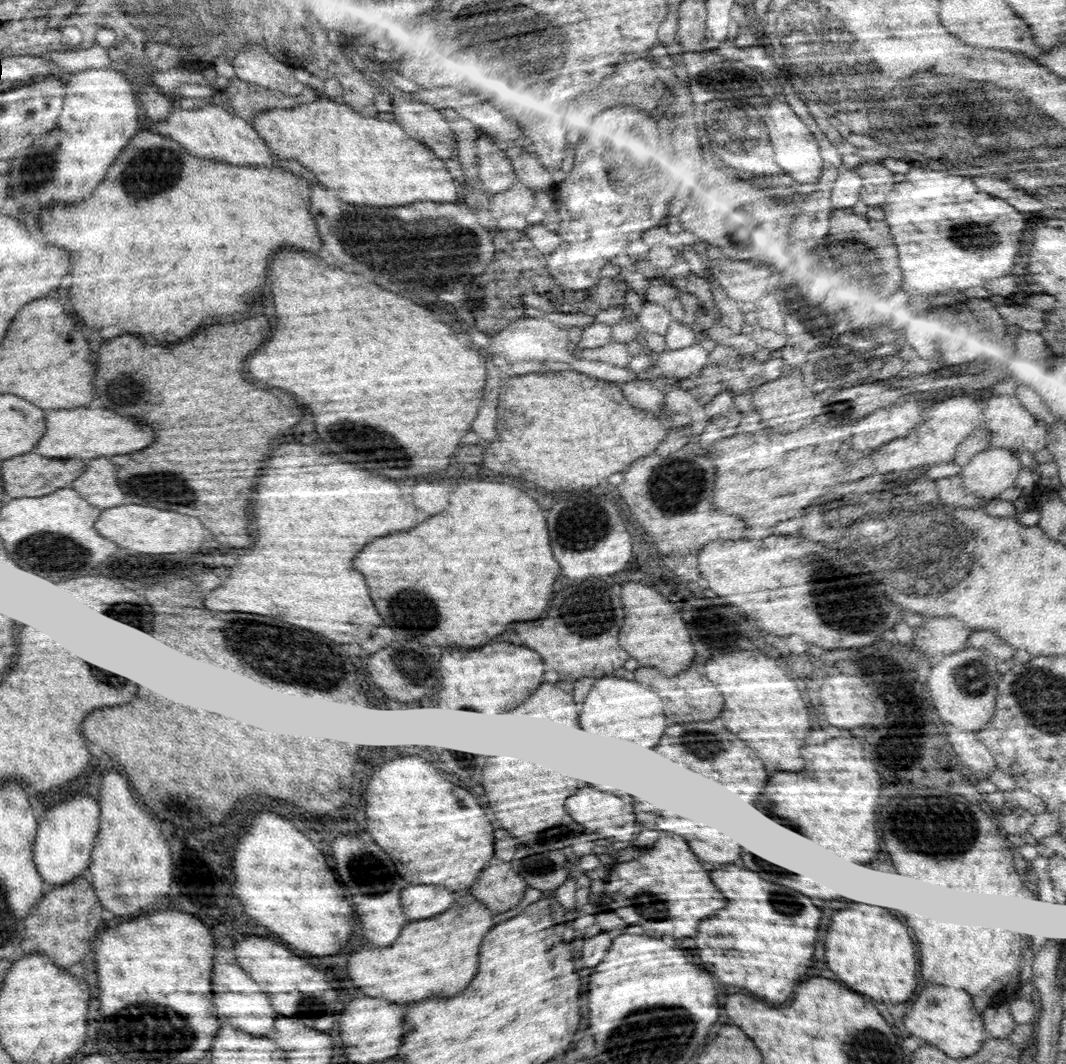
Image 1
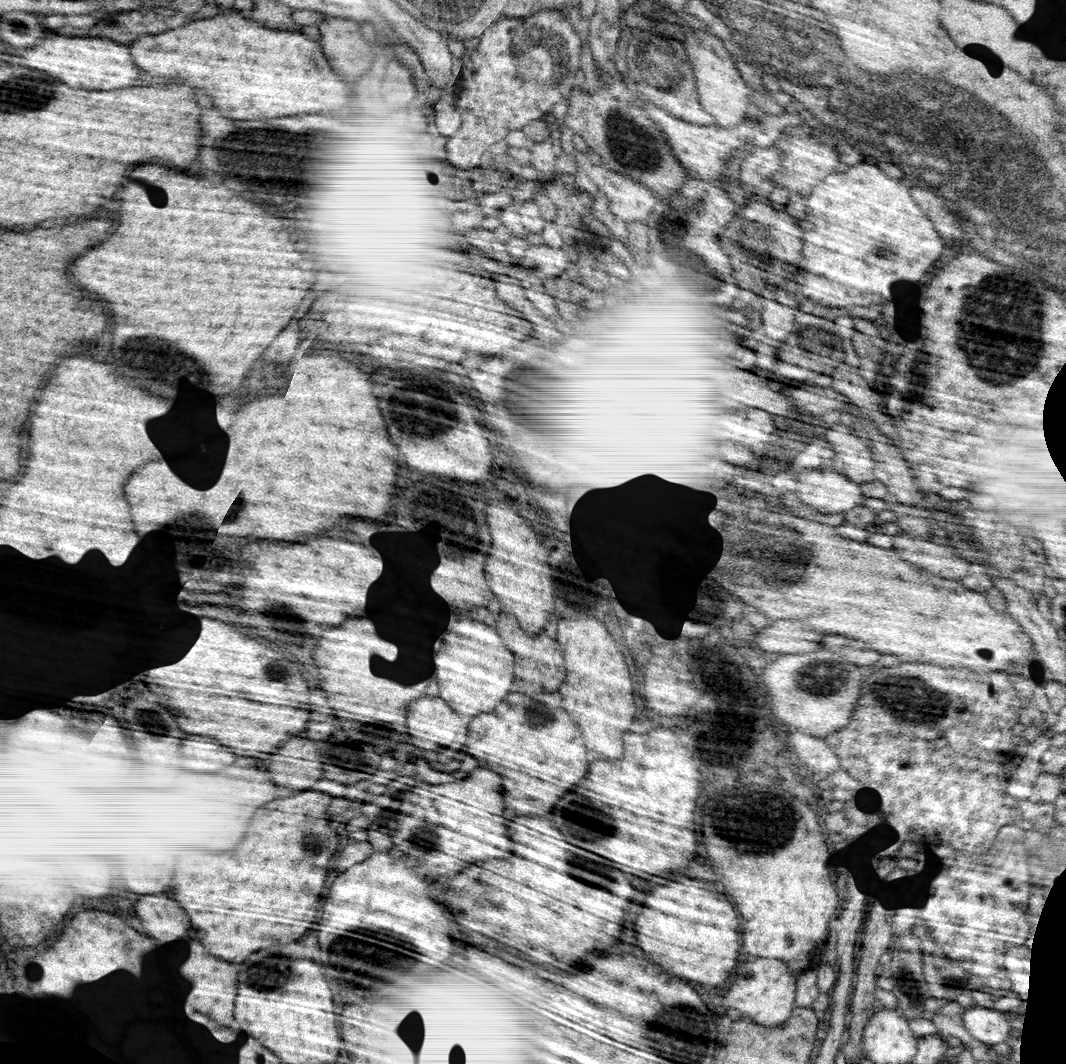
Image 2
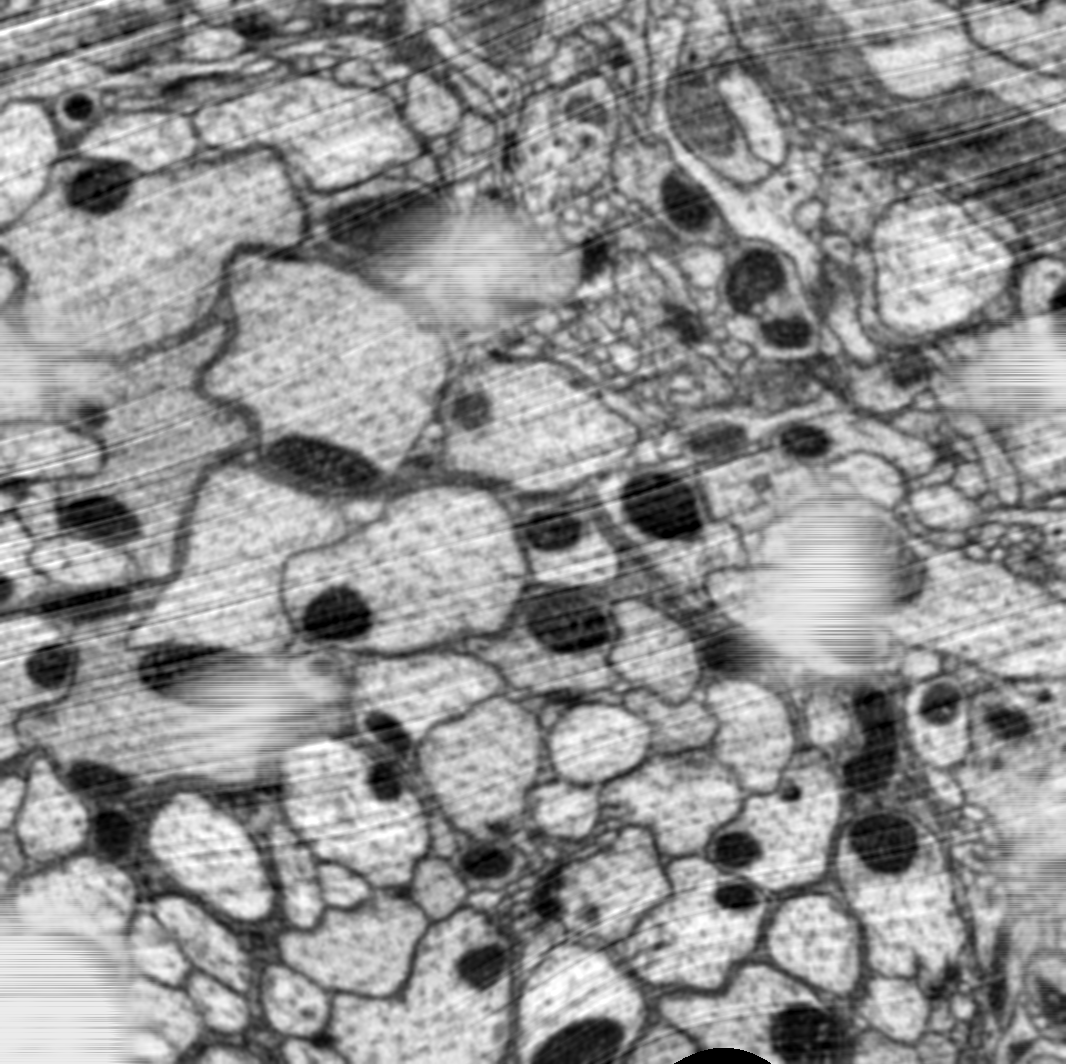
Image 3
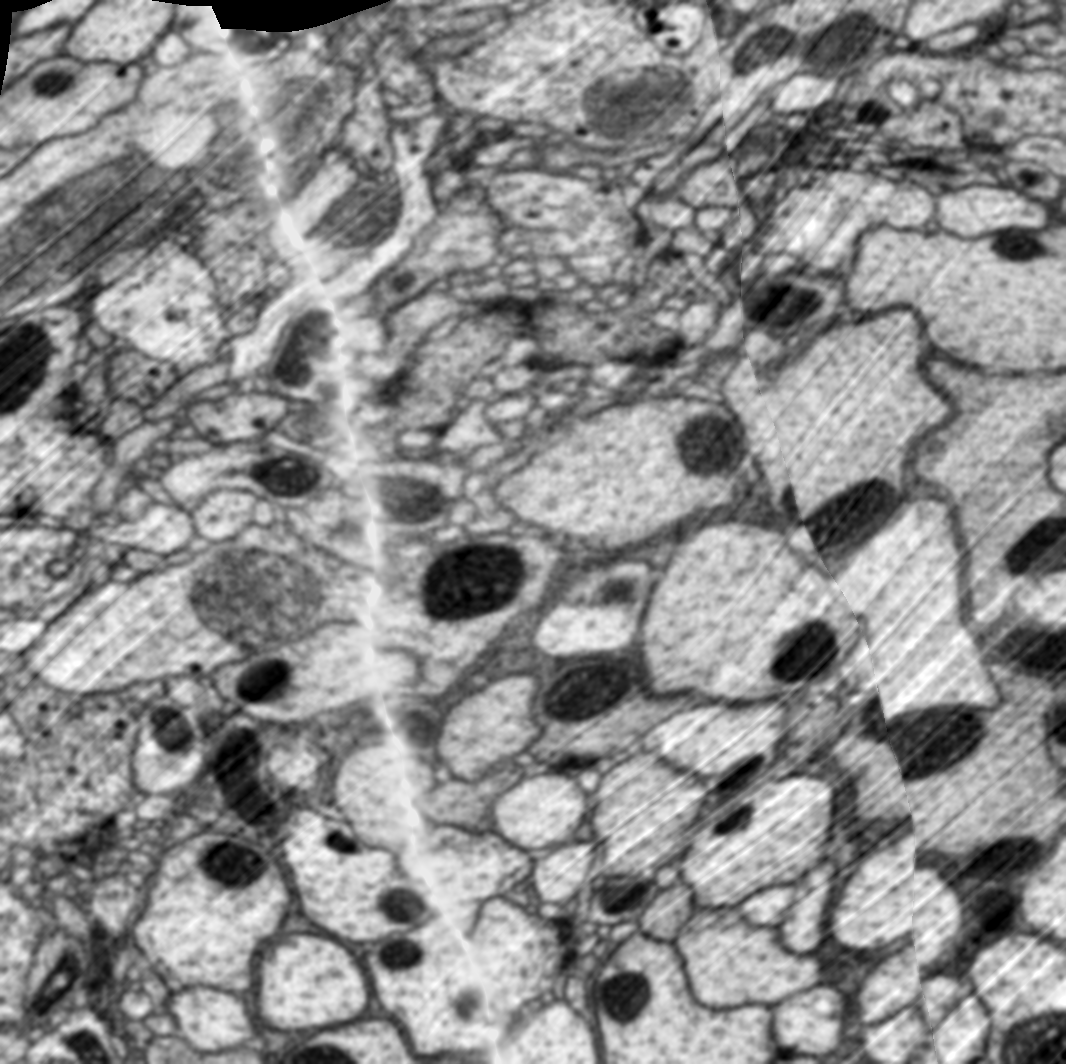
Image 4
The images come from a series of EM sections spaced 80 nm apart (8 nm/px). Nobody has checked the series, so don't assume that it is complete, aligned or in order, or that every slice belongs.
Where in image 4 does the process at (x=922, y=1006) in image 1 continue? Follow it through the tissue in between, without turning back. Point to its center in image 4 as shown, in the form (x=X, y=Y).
(x=210, y=1021)

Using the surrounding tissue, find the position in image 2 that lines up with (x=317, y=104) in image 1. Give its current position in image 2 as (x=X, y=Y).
(x=217, y=22)

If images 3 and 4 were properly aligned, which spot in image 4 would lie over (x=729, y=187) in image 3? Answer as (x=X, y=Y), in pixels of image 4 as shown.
(x=340, y=271)

